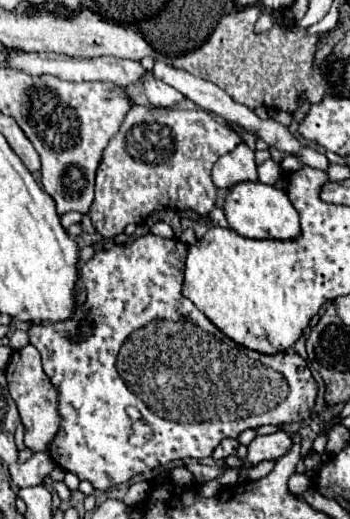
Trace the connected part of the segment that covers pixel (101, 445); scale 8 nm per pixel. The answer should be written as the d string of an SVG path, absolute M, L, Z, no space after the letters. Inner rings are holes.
M143 235L139 239L135 239L131 245L125 247L111 247L109 251L99 251L95 253L93 259L89 259L83 269L81 269L81 279L87 287L87 299L81 307L75 309L75 313L59 323L49 323L49 325L33 325L29 329L29 337L31 337L31 345L37 347L37 351L43 357L43 369L47 373L47 377L51 379L53 385L57 385L59 389L59 415L61 415L61 425L59 425L59 433L55 435L55 439L49 445L49 455L51 459L65 471L75 473L81 481L87 479L93 483L95 489L99 491L107 491L113 485L119 483L127 483L129 479L133 479L139 473L151 473L159 467L165 467L177 459L203 459L209 457L213 453L213 449L225 439L225 437L237 437L241 431L245 429L257 429L261 425L291 425L295 421L303 421L311 415L313 407L315 407L315 399L317 399L317 383L311 375L311 369L307 367L305 359L297 353L277 353L277 355L263 355L257 351L251 351L247 347L237 345L235 341L231 341L227 335L223 335L189 299L185 299L181 295L181 287L183 287L183 261L187 255L187 245L179 239L165 239L165 237L157 237L157 235ZM87 319L87 329L89 335L81 339L81 325ZM133 405L135 409L139 409L141 419L147 421L153 429L153 439L149 443L145 443L143 447L135 447L129 443L129 435L131 435L131 421L125 413L125 407Z

